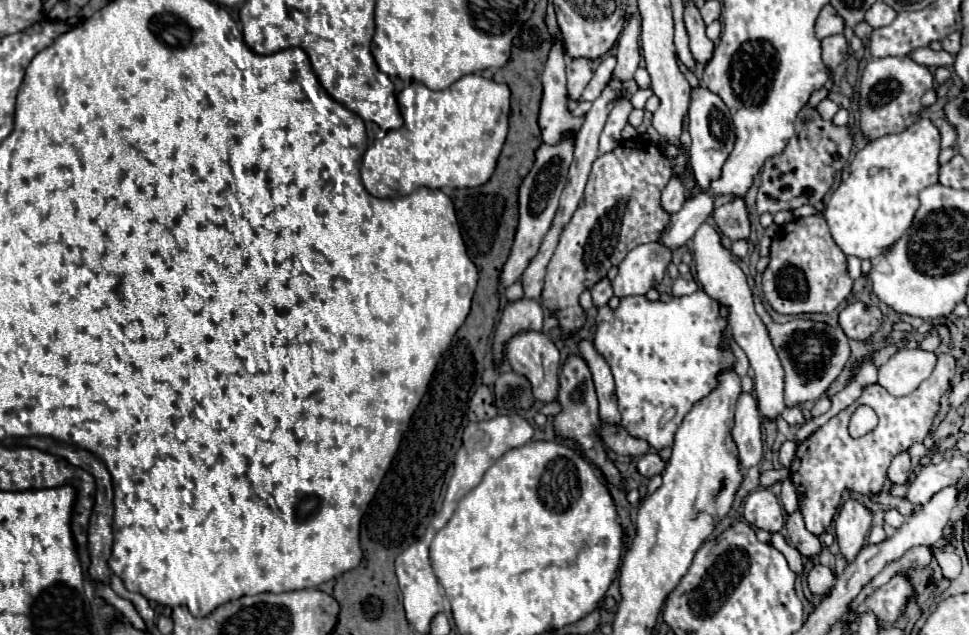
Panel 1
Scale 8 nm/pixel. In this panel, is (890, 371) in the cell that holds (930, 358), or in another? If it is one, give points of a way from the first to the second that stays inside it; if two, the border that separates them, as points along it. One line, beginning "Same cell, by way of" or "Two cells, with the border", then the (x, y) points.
Same cell, by way of (892, 370)

